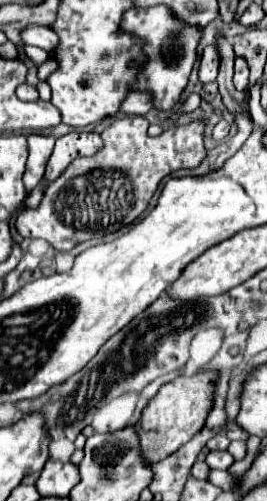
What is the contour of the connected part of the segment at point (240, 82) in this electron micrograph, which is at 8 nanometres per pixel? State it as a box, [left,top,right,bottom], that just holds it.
[234,58,248,90]

